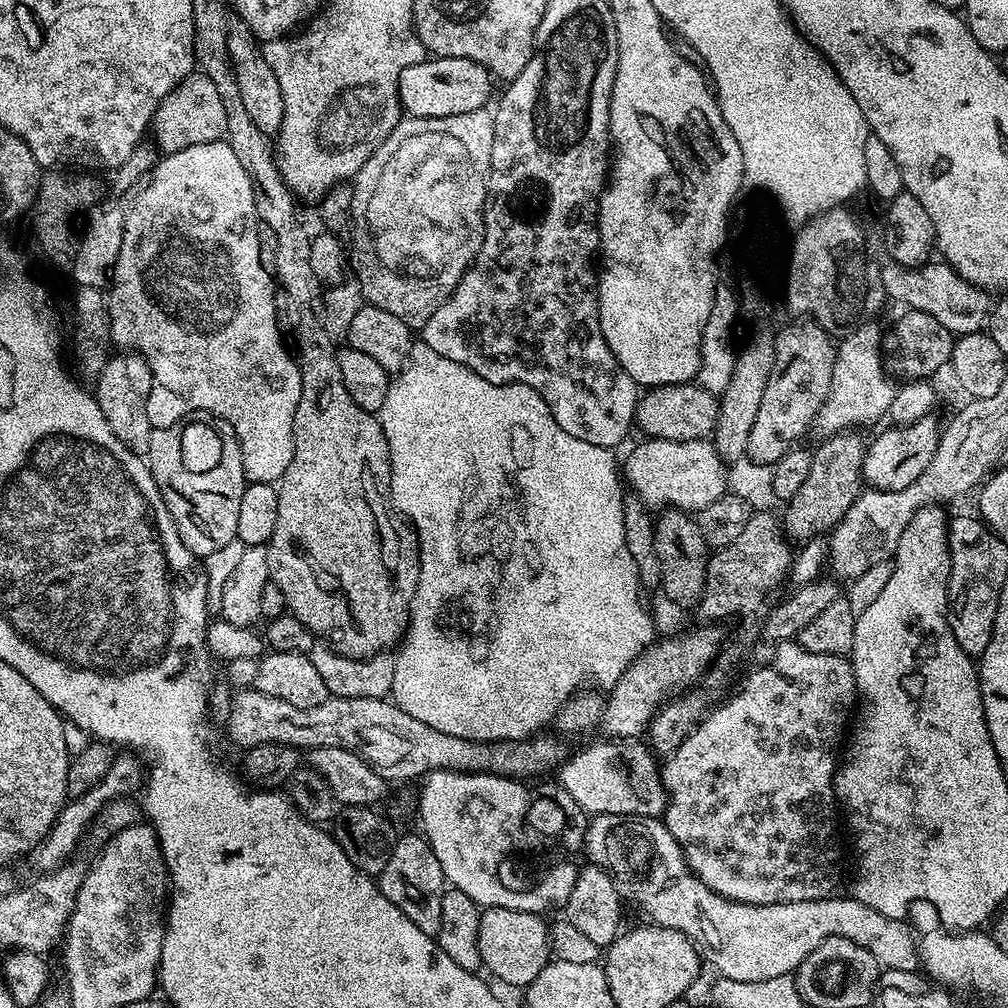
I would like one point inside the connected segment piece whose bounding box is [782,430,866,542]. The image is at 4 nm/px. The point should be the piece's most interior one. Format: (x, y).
(835, 481)

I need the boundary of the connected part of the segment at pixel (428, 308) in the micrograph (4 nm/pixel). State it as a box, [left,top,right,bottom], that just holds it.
[358,231,484,330]

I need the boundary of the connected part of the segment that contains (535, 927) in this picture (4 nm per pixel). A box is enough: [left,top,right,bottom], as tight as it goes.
[476,909,550,990]

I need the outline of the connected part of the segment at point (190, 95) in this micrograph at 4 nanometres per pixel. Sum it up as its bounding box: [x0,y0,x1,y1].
[150,74,226,154]

